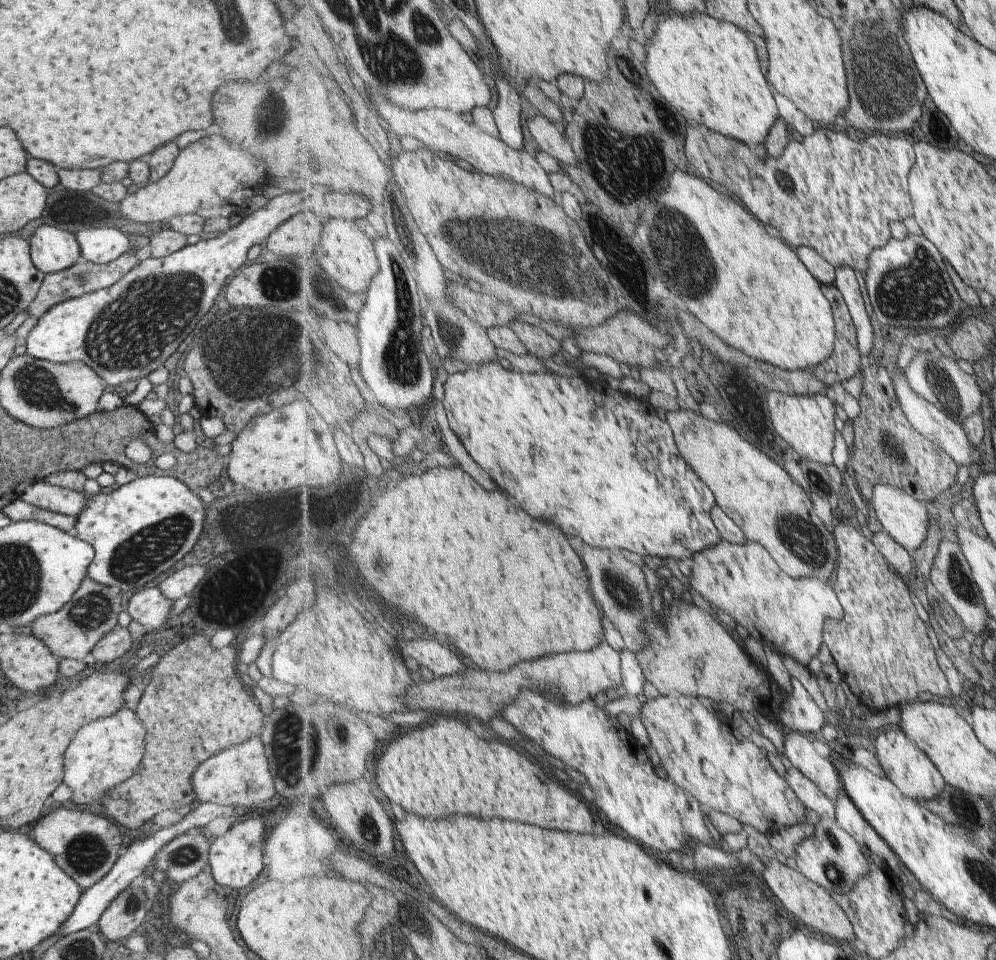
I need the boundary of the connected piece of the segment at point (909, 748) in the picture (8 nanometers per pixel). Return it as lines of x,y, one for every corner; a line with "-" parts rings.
879,730
873,741
876,748
876,755
885,769
886,776
892,780
906,795
919,800
919,802
931,802
945,790
945,777
941,774
936,763
929,758
929,755
921,750
921,747
899,730

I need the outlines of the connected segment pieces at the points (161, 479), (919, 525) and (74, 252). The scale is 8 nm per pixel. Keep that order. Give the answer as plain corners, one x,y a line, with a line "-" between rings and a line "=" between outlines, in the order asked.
79,474
81,480
81,488
64,487
85,494
83,508
74,519
74,533
94,550
86,575
103,586
123,593
150,585
153,578
165,574
189,552
201,532
203,504
179,479
169,475
135,477
107,494
85,493
83,474
=
877,484
874,487
874,497
870,504
883,530
887,531
909,552
917,550
925,542
927,532
929,532
929,523
932,522
932,508
927,501
921,500
918,496
914,497
905,489
900,490
891,485
=
41,225
29,238
31,262
44,275
68,269
80,257
75,235

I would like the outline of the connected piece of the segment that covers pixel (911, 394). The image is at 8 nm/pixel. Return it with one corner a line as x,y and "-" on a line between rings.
895,366
896,375
894,382
898,401
902,406
902,411
906,414
908,421
921,434
924,434
930,441
933,441
938,447
946,450
949,456
959,465
969,466
972,462
979,461
979,452
977,448
970,444
965,436
964,427
957,422
954,416
949,415
936,403
931,402
924,396
921,396
913,387
912,380
909,379
908,370
902,370
899,366

